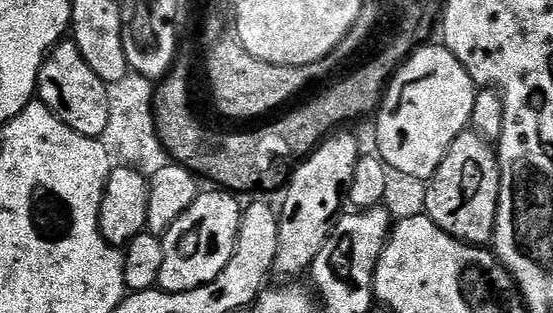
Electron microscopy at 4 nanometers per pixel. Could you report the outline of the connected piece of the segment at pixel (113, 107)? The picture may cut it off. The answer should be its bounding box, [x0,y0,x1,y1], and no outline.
[100,71,170,177]

